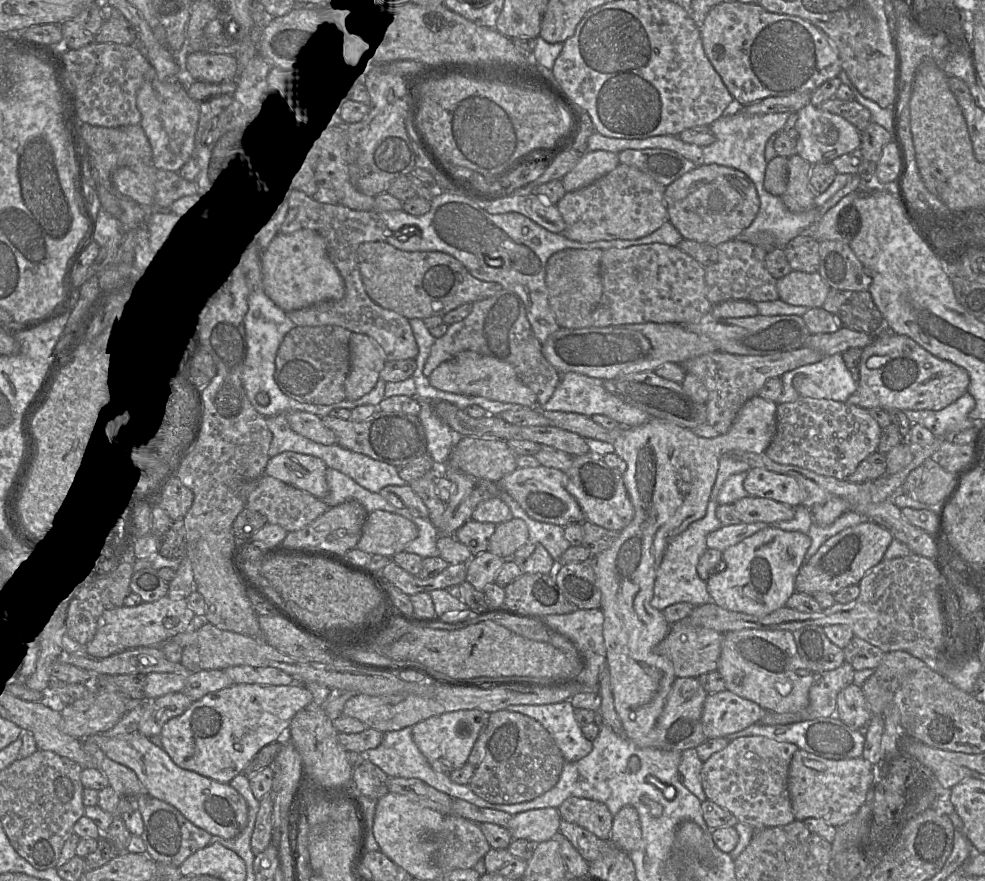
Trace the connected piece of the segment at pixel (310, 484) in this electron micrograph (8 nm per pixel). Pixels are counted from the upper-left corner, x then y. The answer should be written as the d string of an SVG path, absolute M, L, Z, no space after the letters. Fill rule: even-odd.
M284 451L269 458L264 474L324 499L328 493L326 469L325 462L318 457Z

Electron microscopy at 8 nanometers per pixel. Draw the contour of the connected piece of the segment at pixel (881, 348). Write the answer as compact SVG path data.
M886 330L863 348L857 389L847 403L866 410L938 411L963 396L969 383L969 374L962 367L932 355L908 336Z

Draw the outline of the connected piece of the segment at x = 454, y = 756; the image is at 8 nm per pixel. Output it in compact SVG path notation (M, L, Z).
M479 709L457 710L433 716L412 727L413 740L435 771L449 774L467 763L480 732L485 730L489 716L490 713Z

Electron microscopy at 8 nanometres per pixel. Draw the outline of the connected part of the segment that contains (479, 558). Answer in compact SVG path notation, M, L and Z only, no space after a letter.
M488 550L473 555L467 564L466 580L477 590L483 591L486 584L495 581L505 560Z

